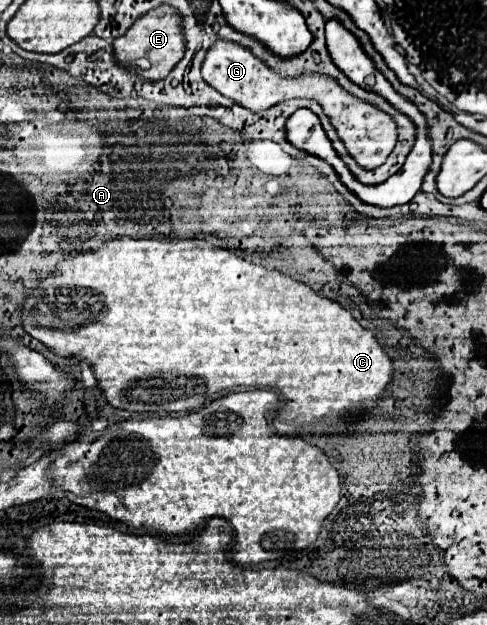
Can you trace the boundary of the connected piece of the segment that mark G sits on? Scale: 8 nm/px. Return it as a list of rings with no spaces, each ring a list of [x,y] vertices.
[[[217,40],[217,44],[207,52],[201,74],[203,74],[203,80],[211,88],[215,88],[219,94],[231,98],[235,104],[239,104],[251,112],[267,110],[283,100],[291,100],[291,98],[311,98],[311,100],[319,102],[323,112],[329,116],[333,128],[337,130],[339,140],[345,144],[347,152],[365,170],[373,170],[373,168],[381,166],[387,160],[387,156],[391,154],[391,150],[395,148],[397,126],[391,120],[391,116],[387,116],[379,108],[359,100],[359,98],[351,96],[329,76],[309,74],[309,76],[301,76],[301,78],[281,78],[275,72],[271,72],[261,60],[253,58],[253,54],[247,48],[243,48],[235,42],[225,42],[225,40]]]

